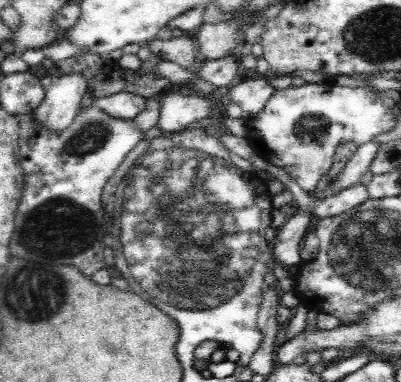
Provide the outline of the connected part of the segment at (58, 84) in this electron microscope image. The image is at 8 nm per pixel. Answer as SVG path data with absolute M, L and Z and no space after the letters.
M47 74L40 83L44 87L45 99L31 111L31 119L36 119L48 132L62 132L74 122L81 107L88 89L86 77L80 74Z

